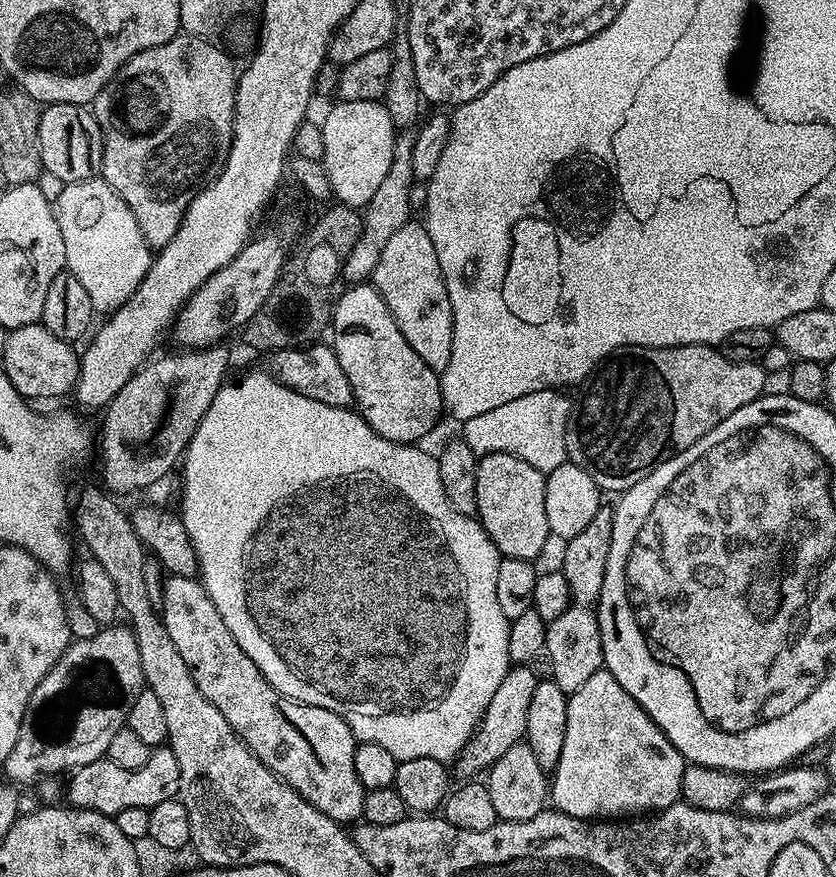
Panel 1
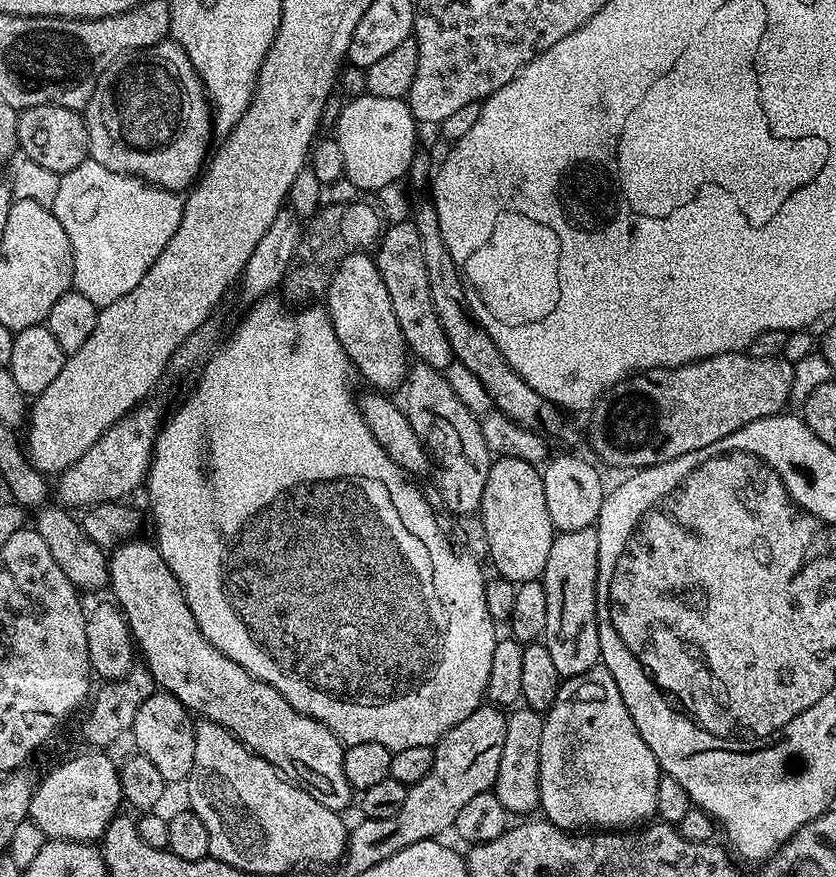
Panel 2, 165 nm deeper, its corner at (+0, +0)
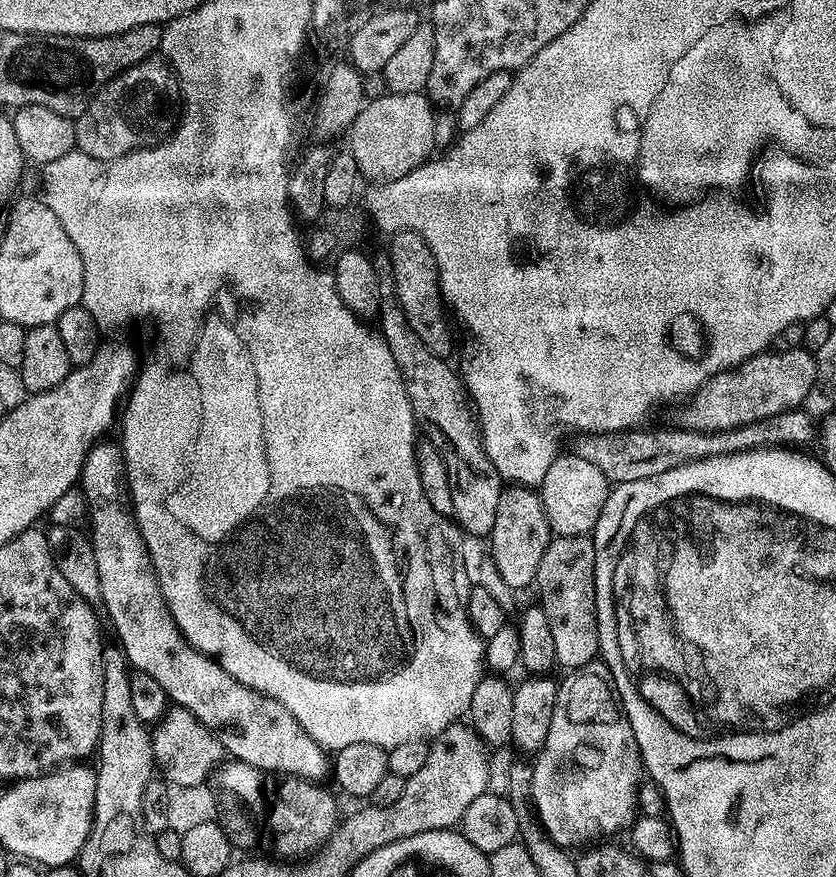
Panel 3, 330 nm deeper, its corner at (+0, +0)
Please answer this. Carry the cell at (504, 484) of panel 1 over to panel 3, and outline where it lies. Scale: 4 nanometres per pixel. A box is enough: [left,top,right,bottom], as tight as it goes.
[490,486,552,590]

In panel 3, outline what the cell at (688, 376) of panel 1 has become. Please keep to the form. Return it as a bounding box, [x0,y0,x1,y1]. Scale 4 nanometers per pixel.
[686,346,814,432]

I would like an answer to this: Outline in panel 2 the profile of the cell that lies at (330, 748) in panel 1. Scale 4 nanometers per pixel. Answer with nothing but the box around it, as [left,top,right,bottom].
[108,538,354,813]

